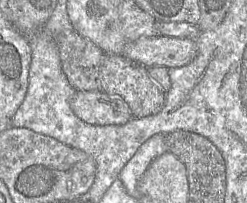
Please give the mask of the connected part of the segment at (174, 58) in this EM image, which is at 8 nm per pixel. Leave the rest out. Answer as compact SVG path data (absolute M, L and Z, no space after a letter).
M168 36L140 37L127 44L123 56L146 68L179 68L190 63L197 53L196 40Z

